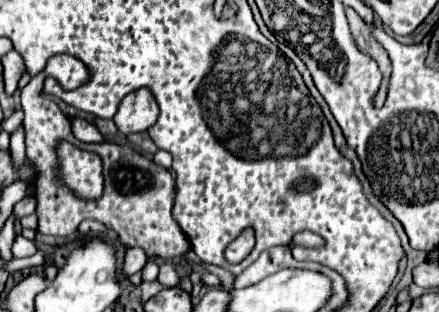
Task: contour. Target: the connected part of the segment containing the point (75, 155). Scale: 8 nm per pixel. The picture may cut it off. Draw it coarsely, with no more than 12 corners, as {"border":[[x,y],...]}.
{"border":[[68,142],[60,180],[80,198],[104,188],[101,158]]}

